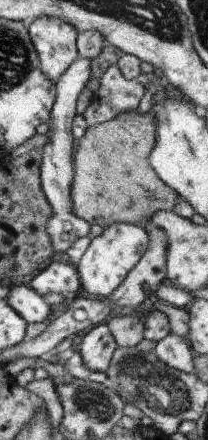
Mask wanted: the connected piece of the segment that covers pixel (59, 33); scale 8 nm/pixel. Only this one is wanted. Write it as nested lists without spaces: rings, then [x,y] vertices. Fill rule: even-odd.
[[[41,17],[29,28],[32,43],[40,60],[42,73],[54,84],[80,58],[76,31],[60,18]]]

